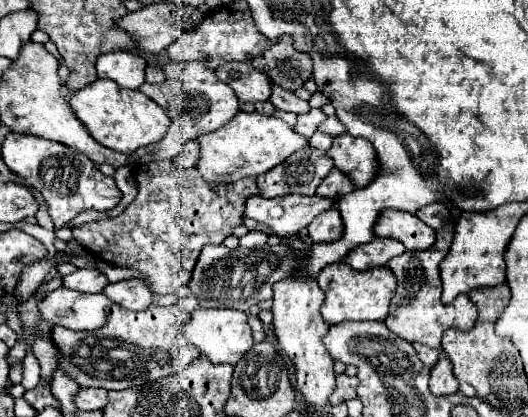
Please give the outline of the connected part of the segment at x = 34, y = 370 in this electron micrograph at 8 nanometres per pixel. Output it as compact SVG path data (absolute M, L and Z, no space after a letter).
M27 339L27 353L22 361L23 364L23 377L21 384L25 389L35 388L40 381L40 366L37 358L34 356L31 343L33 339Z

